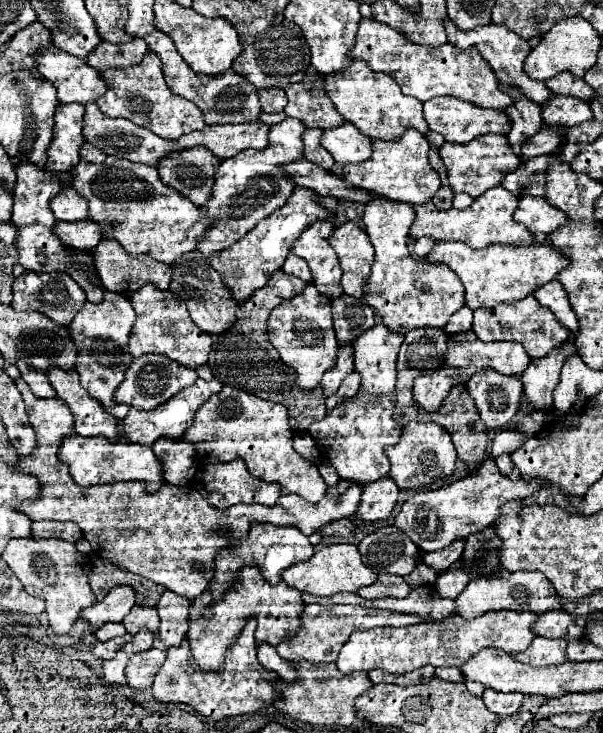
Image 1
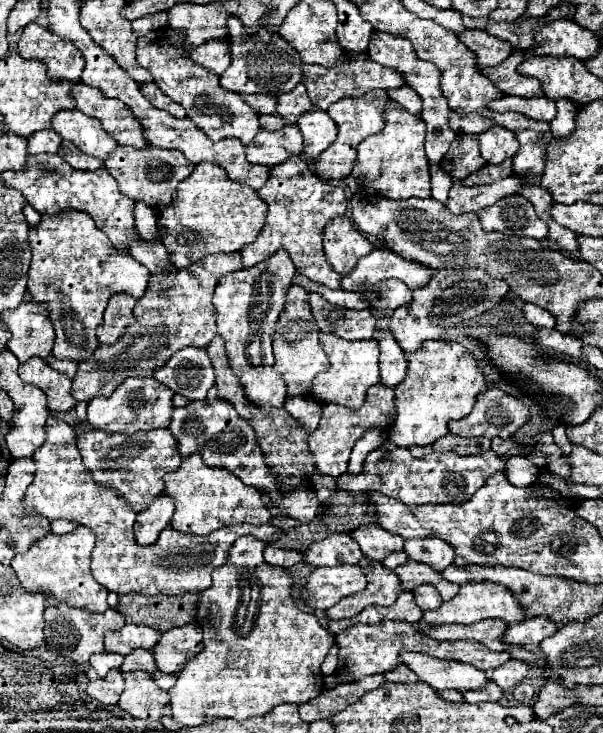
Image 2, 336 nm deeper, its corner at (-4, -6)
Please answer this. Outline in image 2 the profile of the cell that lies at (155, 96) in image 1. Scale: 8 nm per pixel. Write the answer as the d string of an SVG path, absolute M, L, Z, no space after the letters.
M82 82L74 84L72 96L76 100L76 108L84 114L98 118L102 128L112 134L118 144L132 148L146 148L148 142L142 136L140 122L130 116L130 110L114 98L104 98L100 90L84 86Z

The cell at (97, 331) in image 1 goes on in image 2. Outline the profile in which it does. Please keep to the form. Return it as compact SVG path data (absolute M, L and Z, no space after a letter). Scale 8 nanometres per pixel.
M62 210L62 214L56 216L42 216L38 226L30 226L28 244L32 250L32 262L28 270L28 292L32 294L32 300L48 306L48 316L56 332L52 354L60 360L70 358L74 362L82 362L90 358L92 352L98 348L96 328L102 324L108 298L120 292L129 293L137 299L141 298L150 282L150 270L146 266L140 266L140 262L136 262L130 254L118 252L106 238L106 234L102 234L96 228L92 218L78 210Z

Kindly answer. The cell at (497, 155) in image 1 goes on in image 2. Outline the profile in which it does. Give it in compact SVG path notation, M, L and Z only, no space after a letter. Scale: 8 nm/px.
M458 134L442 158L442 166L452 174L454 182L460 182L468 178L472 172L486 166L484 158L480 156L480 148L476 142L476 136L464 136Z

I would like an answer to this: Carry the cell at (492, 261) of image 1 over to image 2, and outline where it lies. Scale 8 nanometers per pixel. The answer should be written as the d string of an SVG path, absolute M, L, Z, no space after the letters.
M376 248L368 256L360 258L360 262L356 262L356 268L352 270L352 274L342 276L340 286L342 290L364 292L364 290L370 290L370 286L376 286L376 282L382 282L388 278L402 280L410 290L414 290L428 284L430 268L416 262L408 262L398 254L394 254L392 250Z

